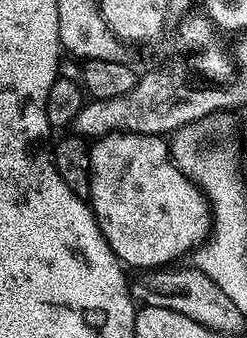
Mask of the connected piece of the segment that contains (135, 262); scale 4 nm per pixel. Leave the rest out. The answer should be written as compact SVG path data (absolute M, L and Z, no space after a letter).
M110 133L107 137L101 137L90 145L90 196L88 204L94 211L94 216L98 218L98 230L104 235L108 247L118 256L123 266L136 269L135 271L153 270L159 267L169 266L177 262L177 257L182 257L185 253L193 254L206 245L208 238L212 233L212 212L210 202L206 194L202 192L197 180L193 177L187 177L183 173L177 160L172 156L170 158L170 149L165 145L161 136L140 135L139 133Z

